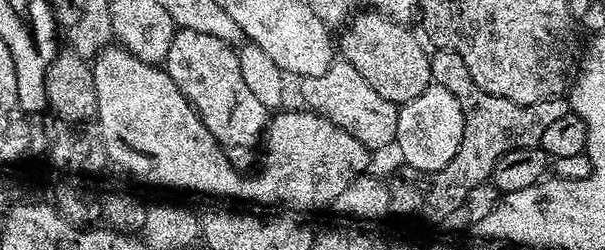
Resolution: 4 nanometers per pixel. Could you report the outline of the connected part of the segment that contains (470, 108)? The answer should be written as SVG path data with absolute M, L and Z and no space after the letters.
M435 51L430 58L430 79L433 83L442 84L444 90L456 94L460 110L464 110L464 138L460 138L460 150L456 158L444 166L444 170L435 172L417 172L415 168L398 166L394 177L388 180L390 190L390 207L406 220L415 220L418 224L445 225L446 219L463 207L468 193L476 186L487 183L496 166L496 162L508 150L517 148L536 148L544 138L544 129L556 118L564 118L568 111L565 99L555 98L536 102L535 104L517 104L508 102L496 94L488 94L472 82L464 58L455 52Z

